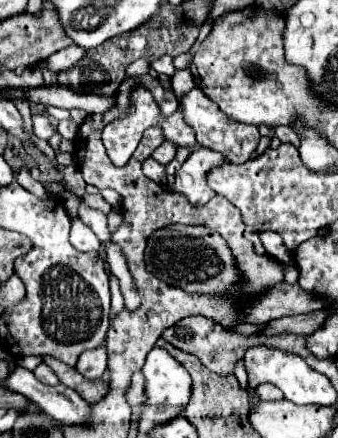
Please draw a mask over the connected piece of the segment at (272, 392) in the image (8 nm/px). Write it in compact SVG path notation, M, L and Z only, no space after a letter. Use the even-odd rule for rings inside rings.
M264 383L256 388L256 393L262 400L265 401L277 401L277 399L283 399L284 395L271 383Z

